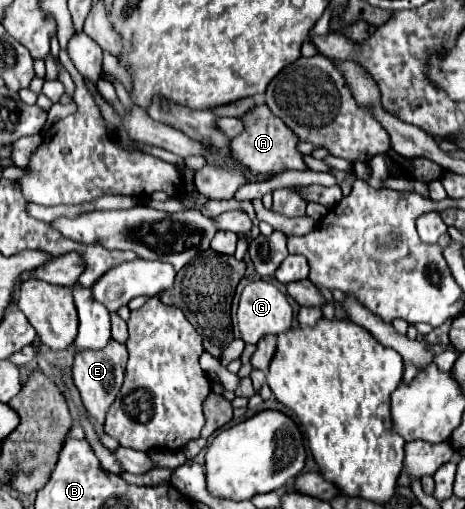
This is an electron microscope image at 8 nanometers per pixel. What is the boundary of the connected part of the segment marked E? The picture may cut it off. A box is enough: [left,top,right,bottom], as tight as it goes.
[73,342,127,424]

